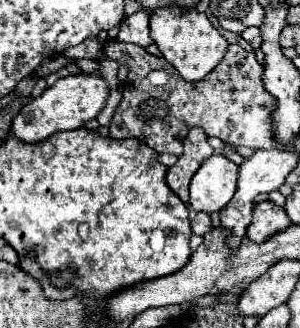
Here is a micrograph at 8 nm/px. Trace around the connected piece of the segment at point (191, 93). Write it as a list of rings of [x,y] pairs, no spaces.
[[[109,40],[103,52],[107,58],[131,68],[127,80],[123,82],[123,100],[109,126],[111,138],[139,138],[159,154],[165,152],[177,156],[177,146],[181,146],[187,132],[199,126],[207,136],[217,136],[231,146],[279,146],[271,130],[271,110],[275,108],[275,98],[271,98],[263,86],[263,66],[257,62],[253,52],[247,52],[237,44],[229,46],[215,70],[199,82],[179,78],[177,70],[165,58],[151,56],[145,48],[135,44]]]

